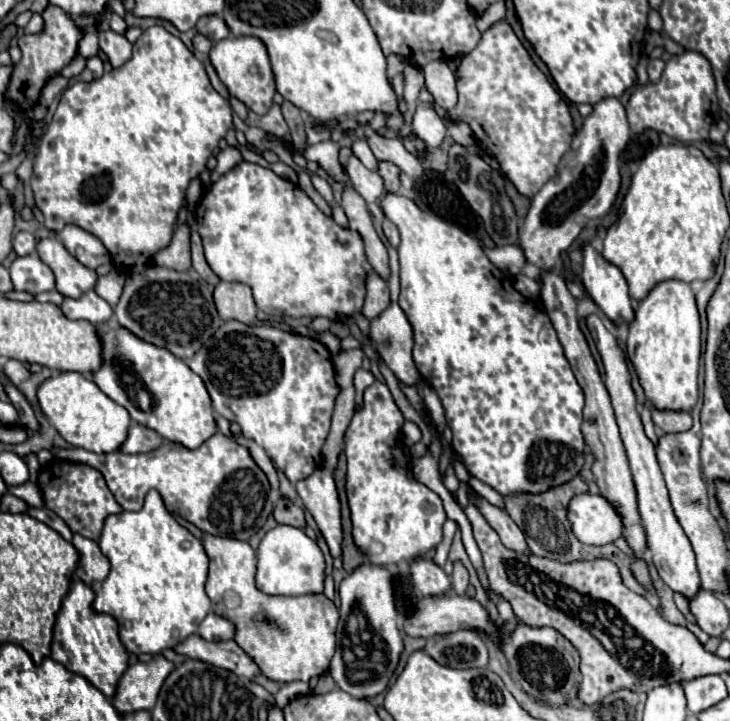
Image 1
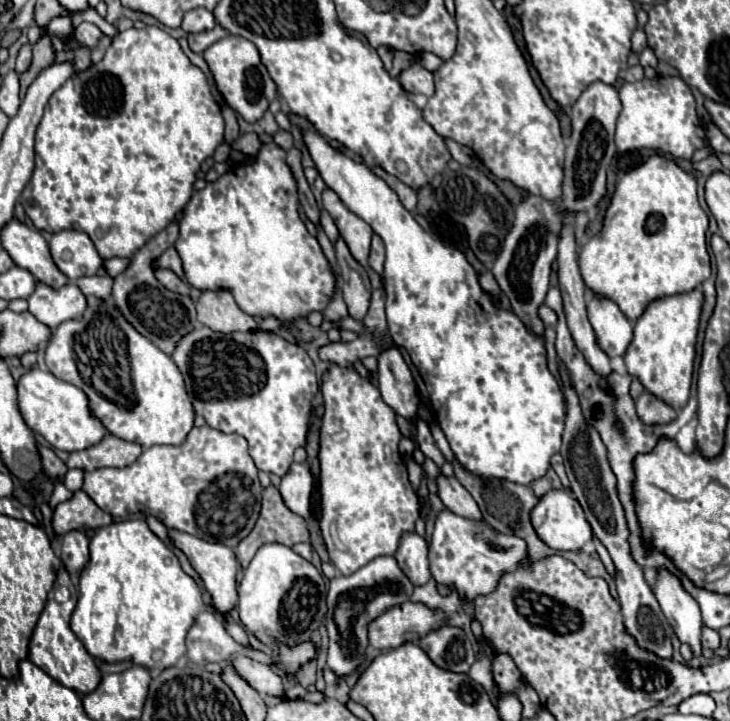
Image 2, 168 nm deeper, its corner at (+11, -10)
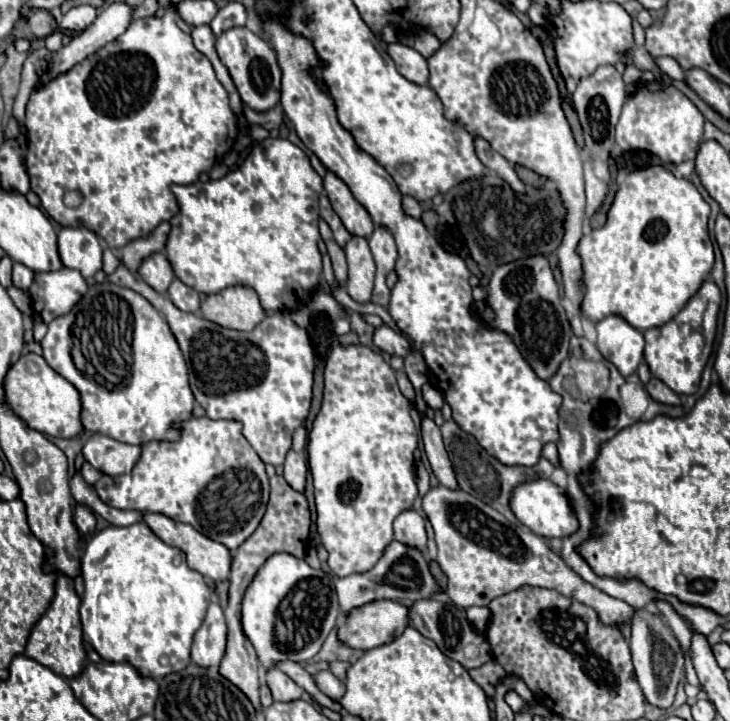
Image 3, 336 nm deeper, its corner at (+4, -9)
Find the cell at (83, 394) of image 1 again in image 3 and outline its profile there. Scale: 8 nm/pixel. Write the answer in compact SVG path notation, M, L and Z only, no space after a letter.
M28 353L22 355L18 363L14 363L6 375L6 397L10 407L18 417L22 417L32 429L52 435L52 437L62 437L62 439L76 439L84 435L84 425L80 425L80 393L78 389L60 377L44 357Z

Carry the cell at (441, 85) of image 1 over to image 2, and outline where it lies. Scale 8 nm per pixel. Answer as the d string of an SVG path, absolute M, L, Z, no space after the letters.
M413 62L409 68L405 68L399 74L399 82L401 86L409 92L409 94L425 94L431 96L435 90L435 82L433 82L433 74L429 70L425 70L421 64Z

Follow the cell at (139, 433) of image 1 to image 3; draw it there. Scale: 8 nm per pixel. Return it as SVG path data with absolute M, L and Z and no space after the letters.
M94 433L84 443L82 455L92 467L96 467L106 475L122 475L122 473L130 473L136 461L140 459L140 447L120 443L112 437Z

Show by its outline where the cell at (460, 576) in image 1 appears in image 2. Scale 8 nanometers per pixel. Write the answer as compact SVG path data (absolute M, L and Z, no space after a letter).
M441 510L435 518L431 544L429 544L429 568L439 584L455 588L461 596L481 596L497 588L503 574L515 572L529 558L527 542L515 534L501 534L485 520L473 520Z

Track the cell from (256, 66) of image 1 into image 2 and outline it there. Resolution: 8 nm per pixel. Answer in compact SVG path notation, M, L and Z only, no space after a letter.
M229 34L229 36L221 38L219 42L215 42L213 46L209 46L203 52L203 56L205 56L205 62L209 64L209 70L213 72L219 92L223 94L227 104L239 116L243 116L247 122L257 122L277 96L277 86L271 80L271 76L267 74L267 68L263 66L261 58L259 58L257 46L243 36Z

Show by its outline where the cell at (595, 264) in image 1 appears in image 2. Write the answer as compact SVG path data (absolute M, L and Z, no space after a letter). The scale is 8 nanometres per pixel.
M587 298L589 322L595 330L599 348L609 356L623 356L629 342L633 340L633 326L619 310L619 306L605 298Z

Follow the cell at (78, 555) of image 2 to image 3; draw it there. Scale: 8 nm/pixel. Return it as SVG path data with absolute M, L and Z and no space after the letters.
M78 505L76 515L74 515L74 523L76 523L76 527L78 527L78 531L80 531L82 535L92 533L94 527L96 527L96 519L94 519L92 511L90 511L86 505Z

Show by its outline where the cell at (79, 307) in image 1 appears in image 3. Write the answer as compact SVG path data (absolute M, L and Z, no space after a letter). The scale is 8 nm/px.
M60 269L50 273L36 273L34 283L30 287L30 299L34 313L44 321L50 323L56 317L62 317L84 297L88 291L86 279L76 273L74 269Z

